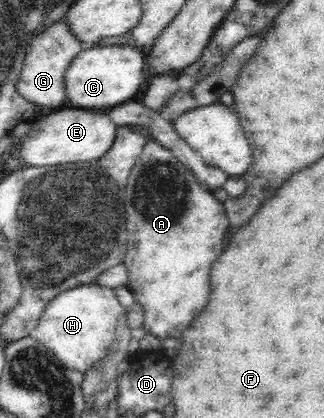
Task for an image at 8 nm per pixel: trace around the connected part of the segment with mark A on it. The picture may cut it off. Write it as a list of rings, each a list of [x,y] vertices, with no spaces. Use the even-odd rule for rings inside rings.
[[[149,140],[139,154],[136,164],[130,171],[126,188],[126,196],[124,196],[124,206],[126,208],[126,230],[128,237],[128,248],[123,258],[123,265],[128,270],[126,286],[133,293],[133,300],[140,304],[143,308],[143,328],[147,333],[153,334],[160,339],[175,338],[180,340],[182,332],[186,330],[195,319],[195,316],[202,312],[202,309],[208,304],[208,296],[210,296],[210,268],[214,264],[214,260],[220,256],[220,252],[224,250],[224,235],[229,228],[230,221],[226,215],[225,205],[220,203],[213,195],[210,189],[206,189],[198,183],[196,175],[186,165],[179,161],[170,149],[162,146],[156,141]]]

